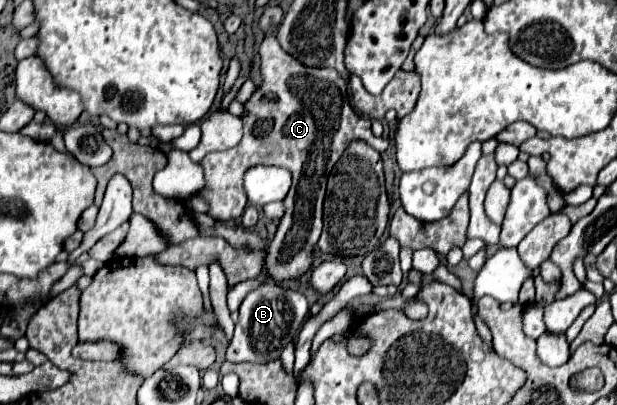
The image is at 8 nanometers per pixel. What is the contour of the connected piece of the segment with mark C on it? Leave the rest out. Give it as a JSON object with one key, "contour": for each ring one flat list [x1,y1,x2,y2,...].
{"contour":[[268,34,260,44,262,86,252,94,246,108,244,138,238,146,222,152,210,152,202,160,206,190,200,192,210,204,210,216,218,222,236,220,246,206,244,172,252,166,282,166,292,172,292,188,284,200,286,214,278,224,272,246,266,250,264,270,274,284,298,280,312,266,312,252,322,232,322,202,326,180,350,140,364,140,378,152,384,152,389,139,376,137,370,130,370,118,354,112,348,98,348,84,334,68,308,68,282,50,278,38]]}

